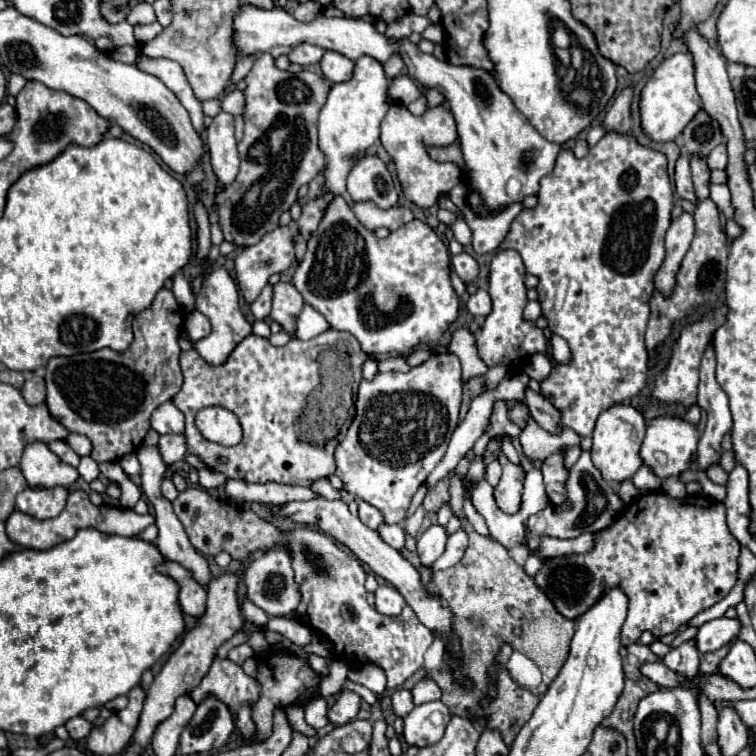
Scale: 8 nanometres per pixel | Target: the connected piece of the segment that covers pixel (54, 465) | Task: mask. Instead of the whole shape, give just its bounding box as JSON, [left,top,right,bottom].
[20,441,78,487]

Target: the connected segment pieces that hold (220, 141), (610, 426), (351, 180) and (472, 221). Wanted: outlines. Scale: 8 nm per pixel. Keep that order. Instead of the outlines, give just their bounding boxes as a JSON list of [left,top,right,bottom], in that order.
[[208,113,238,185],[592,403,646,483],[348,155,398,209],[438,193,524,253]]

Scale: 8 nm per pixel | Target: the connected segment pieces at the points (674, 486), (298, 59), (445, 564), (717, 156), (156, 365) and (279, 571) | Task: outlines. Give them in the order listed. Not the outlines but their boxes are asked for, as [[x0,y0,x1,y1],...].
[[662,477,686,499],[288,43,324,65],[432,527,468,569],[708,145,726,169],[46,289,184,463],[244,545,302,615]]

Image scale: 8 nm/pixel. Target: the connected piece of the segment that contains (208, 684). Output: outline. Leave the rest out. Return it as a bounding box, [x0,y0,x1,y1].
[190,657,258,737]

